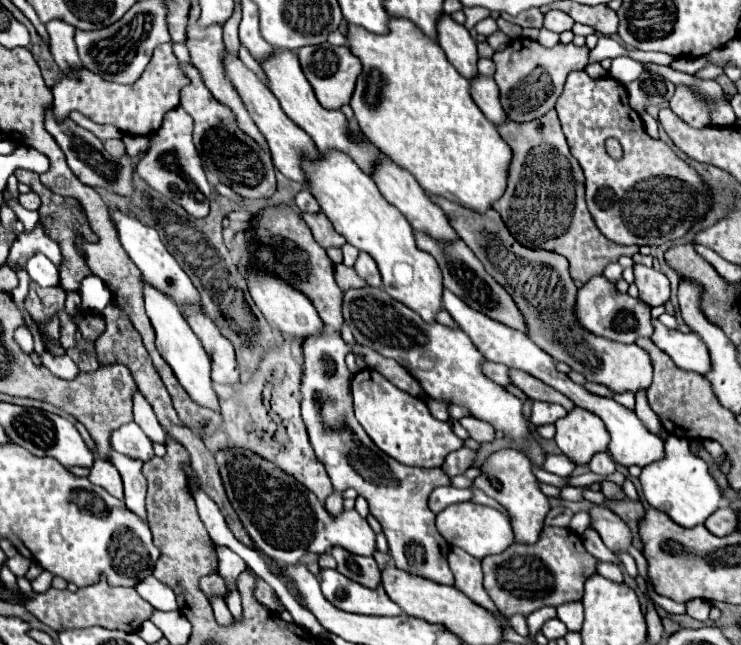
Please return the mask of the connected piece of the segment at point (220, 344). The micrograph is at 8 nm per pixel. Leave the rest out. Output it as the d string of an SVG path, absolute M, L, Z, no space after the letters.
M200 304L182 306L182 314L198 340L202 342L212 364L212 380L218 384L236 384L238 382L238 364L234 358L234 346L226 340L216 324L204 314Z

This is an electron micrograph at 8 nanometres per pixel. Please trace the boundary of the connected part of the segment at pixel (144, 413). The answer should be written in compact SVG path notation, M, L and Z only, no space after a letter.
M136 390L132 396L134 402L134 422L142 428L142 432L152 440L152 442L164 442L166 440L166 432L160 426L160 422L156 420L156 414L152 410L152 406L146 402L146 398Z

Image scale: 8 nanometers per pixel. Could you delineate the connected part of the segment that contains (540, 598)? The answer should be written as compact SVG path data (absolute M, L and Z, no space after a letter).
M546 526L540 540L532 546L512 544L506 552L482 560L484 588L496 608L506 616L530 612L542 606L560 606L564 602L578 602L584 596L584 582L596 574L598 560L586 552L578 534L568 528Z

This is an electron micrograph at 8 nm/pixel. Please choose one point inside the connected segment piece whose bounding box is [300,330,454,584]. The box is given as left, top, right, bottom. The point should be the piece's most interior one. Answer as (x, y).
(398, 496)

